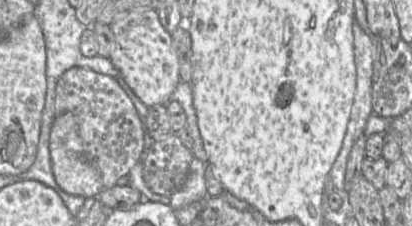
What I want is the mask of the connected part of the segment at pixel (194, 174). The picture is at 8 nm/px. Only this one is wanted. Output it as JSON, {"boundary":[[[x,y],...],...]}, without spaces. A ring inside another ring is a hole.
{"boundary":[[[193,158],[189,163],[186,179],[182,187],[169,196],[169,206],[173,210],[183,208],[191,203],[204,201],[207,195],[205,171],[208,162]]]}

